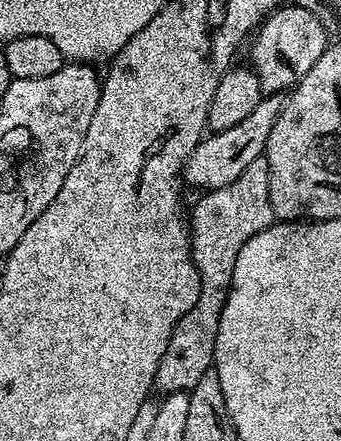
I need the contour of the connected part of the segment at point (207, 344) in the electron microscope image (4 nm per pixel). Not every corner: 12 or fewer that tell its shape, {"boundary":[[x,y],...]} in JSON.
{"boundary":[[264,157],[190,210],[201,296],[154,383],[190,392],[213,369],[234,260],[272,225]]}

